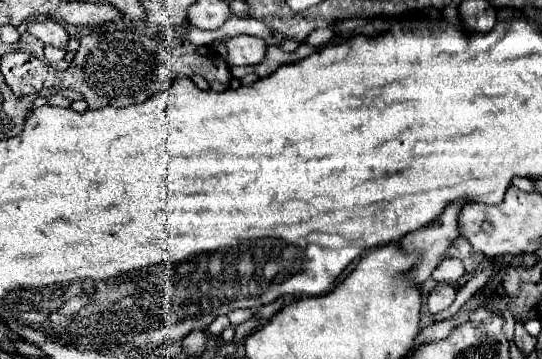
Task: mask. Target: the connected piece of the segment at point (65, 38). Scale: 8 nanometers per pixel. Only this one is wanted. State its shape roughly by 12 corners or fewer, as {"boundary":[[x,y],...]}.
{"boundary":[[31,22],[27,32],[49,46],[67,48],[69,34],[55,22]]}

